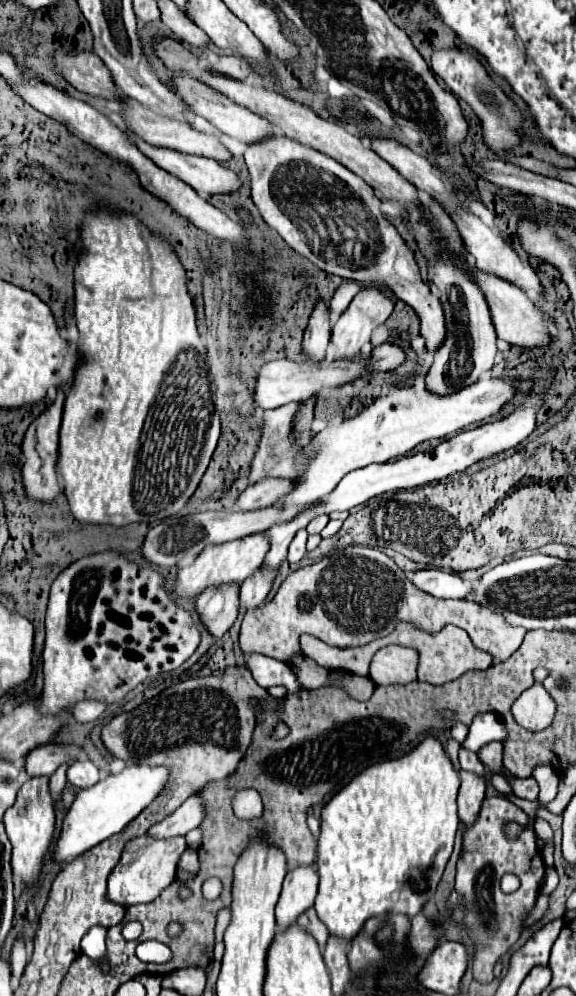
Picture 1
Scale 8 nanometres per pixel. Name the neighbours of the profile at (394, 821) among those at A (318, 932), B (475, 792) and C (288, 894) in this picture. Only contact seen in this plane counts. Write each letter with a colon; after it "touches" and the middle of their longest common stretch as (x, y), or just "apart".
A: touches (322, 921)
B: touches (456, 797)
C: touches (317, 885)

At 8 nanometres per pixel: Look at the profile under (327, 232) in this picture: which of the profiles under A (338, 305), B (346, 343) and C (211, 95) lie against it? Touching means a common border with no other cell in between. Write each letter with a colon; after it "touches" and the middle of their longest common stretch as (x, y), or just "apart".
A: touches (353, 281)
B: touches (374, 286)
C: touches (265, 140)

